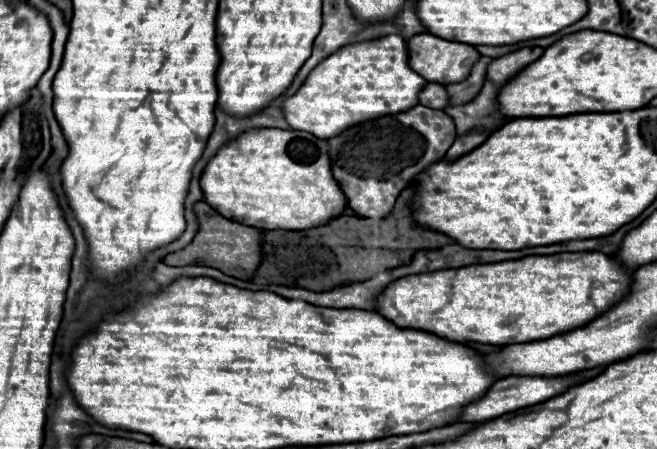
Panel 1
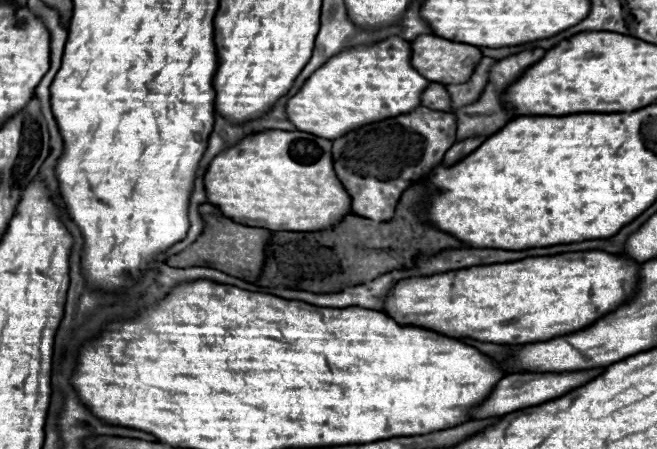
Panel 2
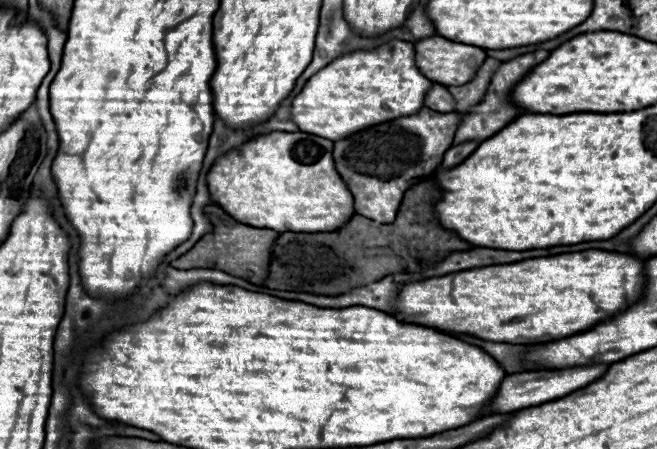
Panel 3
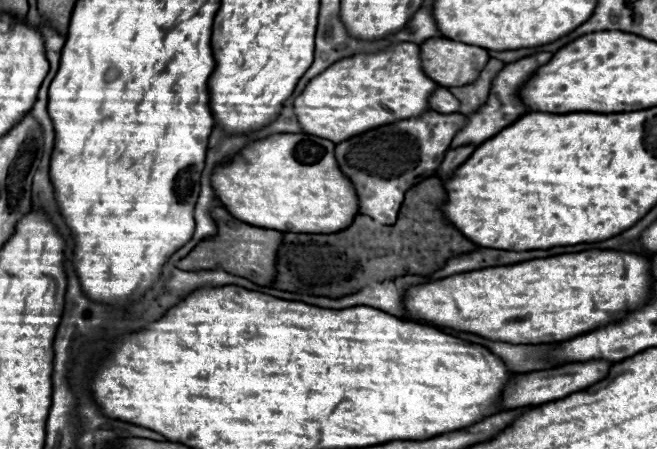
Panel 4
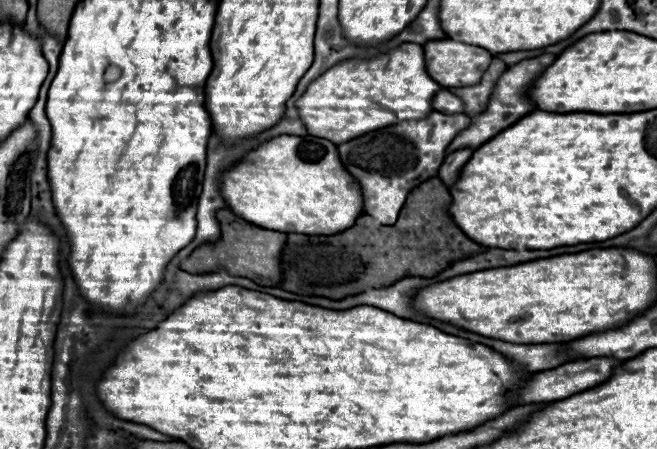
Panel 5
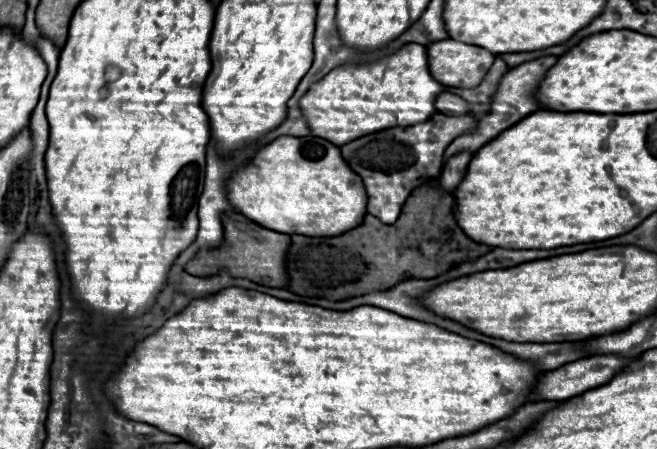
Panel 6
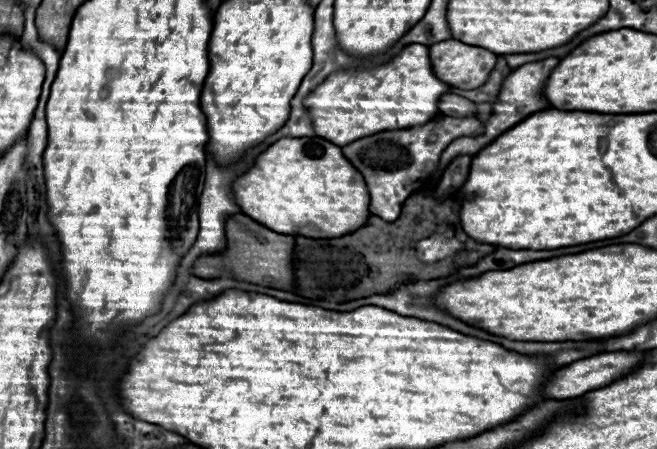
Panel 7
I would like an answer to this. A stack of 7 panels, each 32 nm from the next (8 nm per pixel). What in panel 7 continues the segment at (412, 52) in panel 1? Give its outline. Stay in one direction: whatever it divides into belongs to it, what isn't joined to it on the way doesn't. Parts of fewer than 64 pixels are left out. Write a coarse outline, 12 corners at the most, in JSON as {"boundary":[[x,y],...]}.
{"boundary":[[458,40],[430,46],[434,74],[480,88],[496,54]]}

